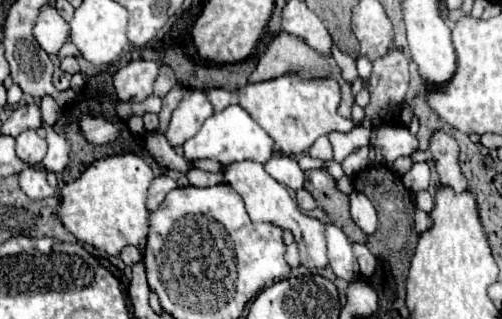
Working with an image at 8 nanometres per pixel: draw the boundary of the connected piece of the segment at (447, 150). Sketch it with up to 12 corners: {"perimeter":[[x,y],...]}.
{"perimeter":[[441,130],[413,162],[435,160],[439,182],[469,190],[459,168],[457,142]]}

